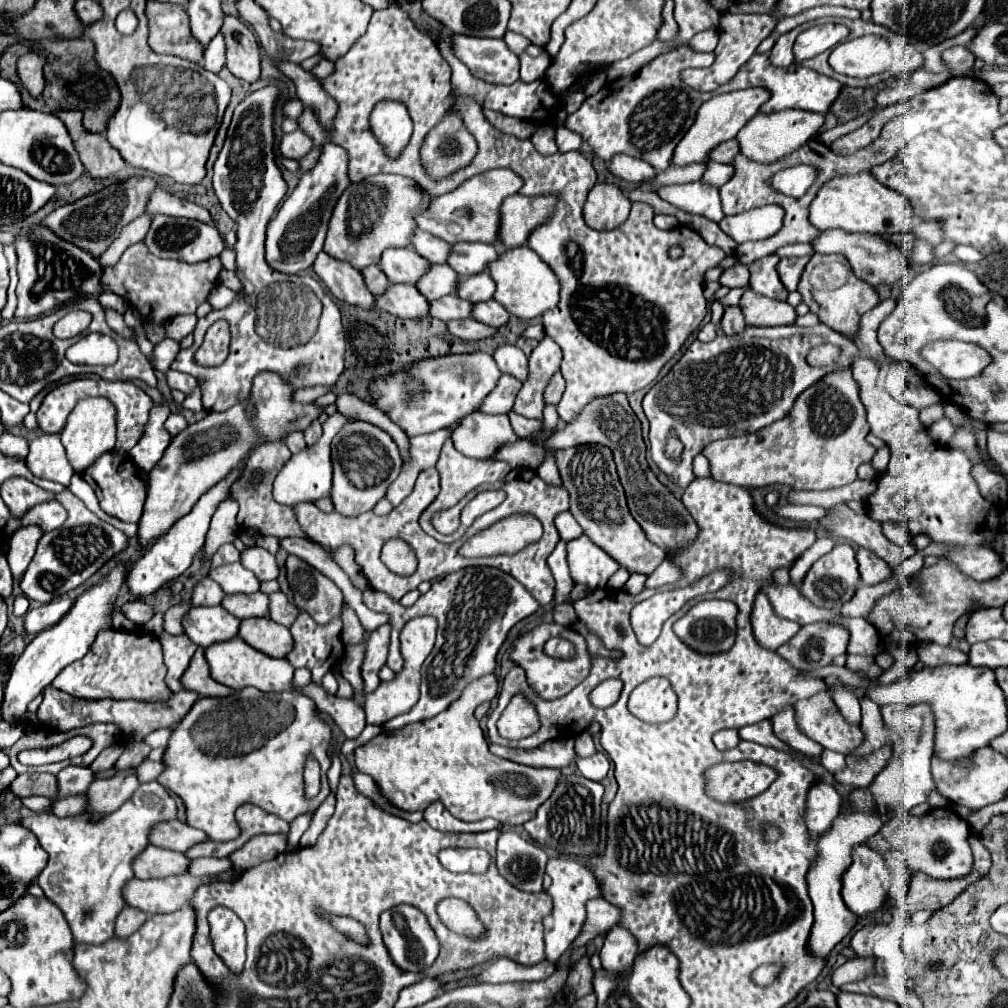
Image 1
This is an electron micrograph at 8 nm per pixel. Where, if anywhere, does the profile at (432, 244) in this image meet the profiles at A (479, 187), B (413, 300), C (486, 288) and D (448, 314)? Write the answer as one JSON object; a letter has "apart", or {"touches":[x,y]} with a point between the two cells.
{"A":{"touches":[435,235]},"B":"apart","C":"apart","D":"apart"}

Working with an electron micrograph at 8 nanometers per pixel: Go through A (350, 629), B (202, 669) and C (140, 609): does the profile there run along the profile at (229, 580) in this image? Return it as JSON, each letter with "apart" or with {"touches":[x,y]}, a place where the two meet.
{"A":"apart","B":"apart","C":"apart"}

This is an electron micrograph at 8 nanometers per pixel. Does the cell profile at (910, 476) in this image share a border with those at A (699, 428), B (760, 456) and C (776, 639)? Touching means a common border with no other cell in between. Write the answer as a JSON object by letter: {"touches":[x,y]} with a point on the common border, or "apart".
{"A":{"touches":[868,357]},"B":{"touches":[860,400]},"C":"apart"}

